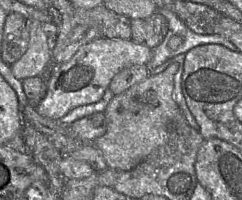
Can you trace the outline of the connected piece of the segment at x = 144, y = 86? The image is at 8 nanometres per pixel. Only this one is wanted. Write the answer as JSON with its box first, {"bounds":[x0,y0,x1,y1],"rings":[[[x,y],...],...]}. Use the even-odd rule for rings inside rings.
{"bounds":[92,62,182,171],"rings":[[[173,62],[163,72],[114,95],[108,103],[104,110],[107,131],[92,143],[101,151],[108,168],[129,171],[167,141],[174,118],[182,113],[173,99],[173,74],[178,68]]]}

